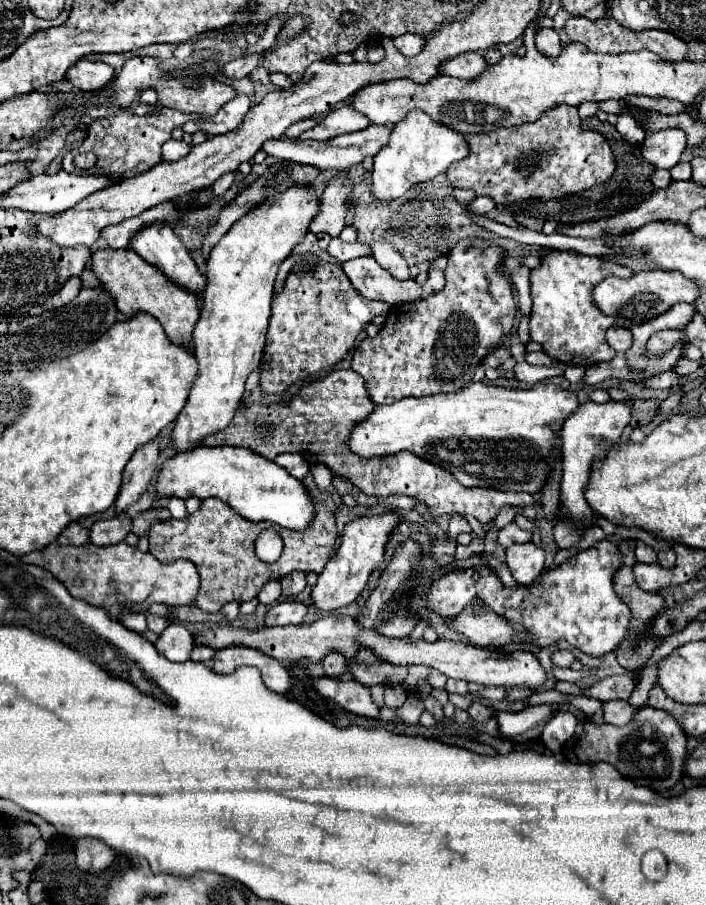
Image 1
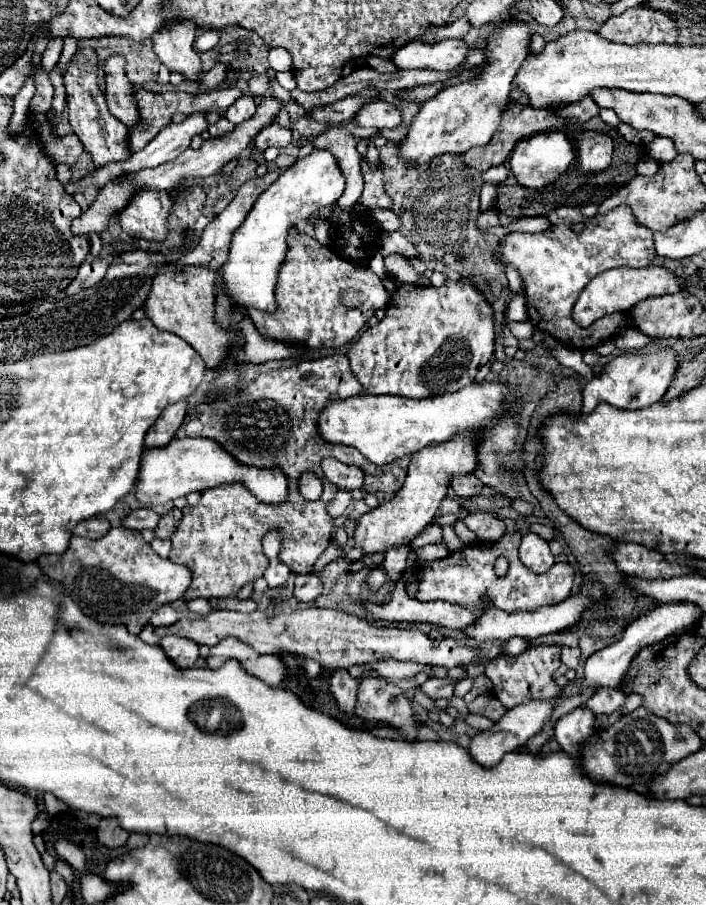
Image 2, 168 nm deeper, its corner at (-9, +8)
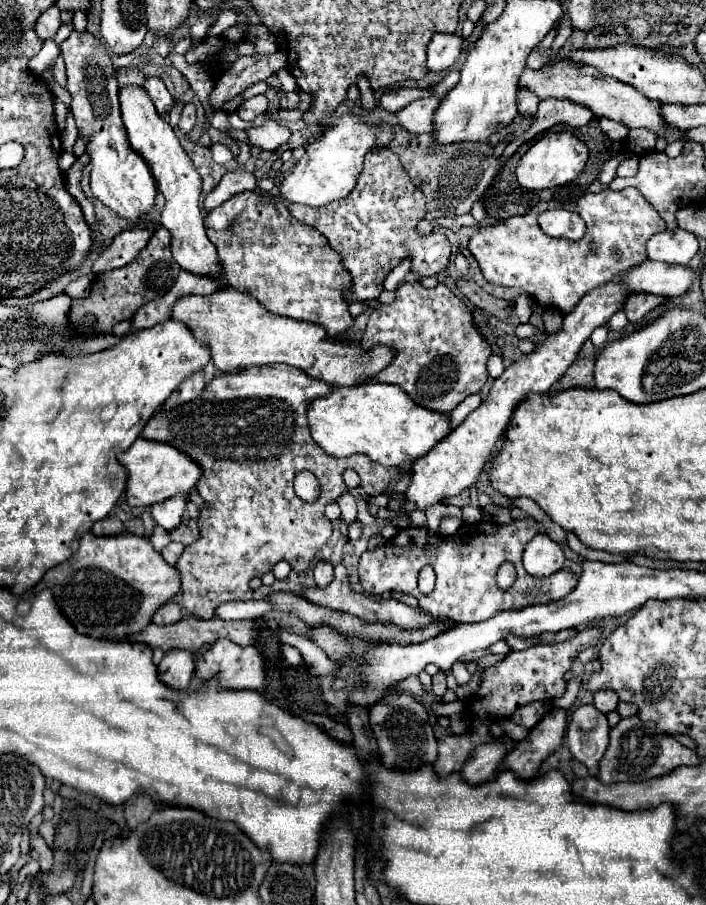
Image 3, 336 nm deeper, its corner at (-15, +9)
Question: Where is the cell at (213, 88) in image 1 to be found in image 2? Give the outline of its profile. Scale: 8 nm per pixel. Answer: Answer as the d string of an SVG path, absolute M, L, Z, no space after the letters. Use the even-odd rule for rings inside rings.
M182 21L172 23L168 29L164 27L152 37L154 51L162 65L166 65L170 73L178 73L190 83L202 77L202 59L194 49L194 31L196 27L190 21Z

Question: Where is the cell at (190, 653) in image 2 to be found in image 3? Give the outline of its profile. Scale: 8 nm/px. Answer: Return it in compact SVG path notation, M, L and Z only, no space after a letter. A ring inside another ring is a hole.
M170 650L158 664L160 682L172 690L188 690L192 674L194 674L194 660L192 654L184 650Z

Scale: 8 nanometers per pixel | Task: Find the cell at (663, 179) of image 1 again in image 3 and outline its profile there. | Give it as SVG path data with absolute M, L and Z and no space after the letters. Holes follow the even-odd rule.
M638 156L624 160L618 168L616 168L616 176L634 176L638 172Z

